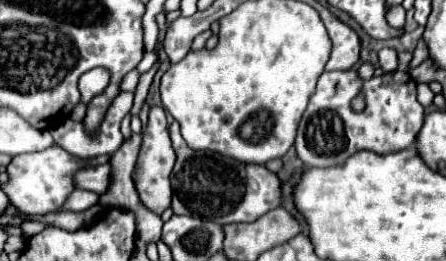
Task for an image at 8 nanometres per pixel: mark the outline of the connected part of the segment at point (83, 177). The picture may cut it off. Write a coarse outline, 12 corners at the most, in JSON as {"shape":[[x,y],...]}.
{"shape":[[112,165],[76,173],[76,187],[102,195],[112,179]]}

